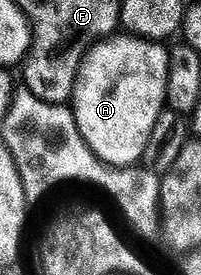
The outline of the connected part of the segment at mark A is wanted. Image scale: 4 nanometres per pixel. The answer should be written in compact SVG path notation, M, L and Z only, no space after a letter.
M114 35L99 44L94 45L88 53L85 54L85 61L81 65L81 70L77 72L77 87L75 90L75 100L72 102L71 108L77 119L77 126L83 135L83 139L91 147L94 155L105 162L106 165L112 165L115 169L123 169L133 167L144 158L145 148L151 139L151 131L155 131L155 123L159 123L159 115L165 112L167 102L167 79L169 78L169 49L164 44L155 41L145 41L141 37L132 35Z

